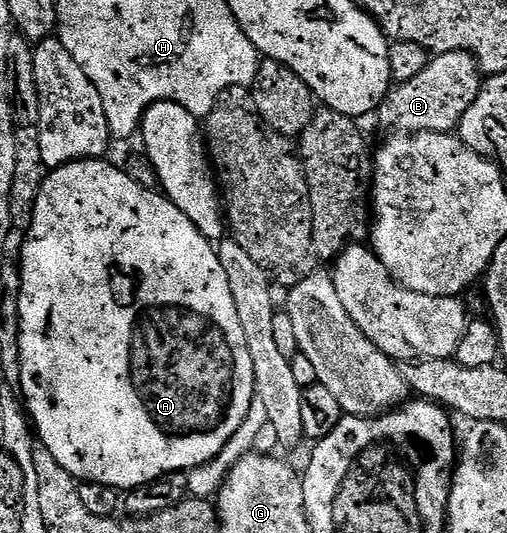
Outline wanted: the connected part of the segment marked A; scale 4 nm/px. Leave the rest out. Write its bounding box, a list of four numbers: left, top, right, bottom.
[18,159,256,491]

